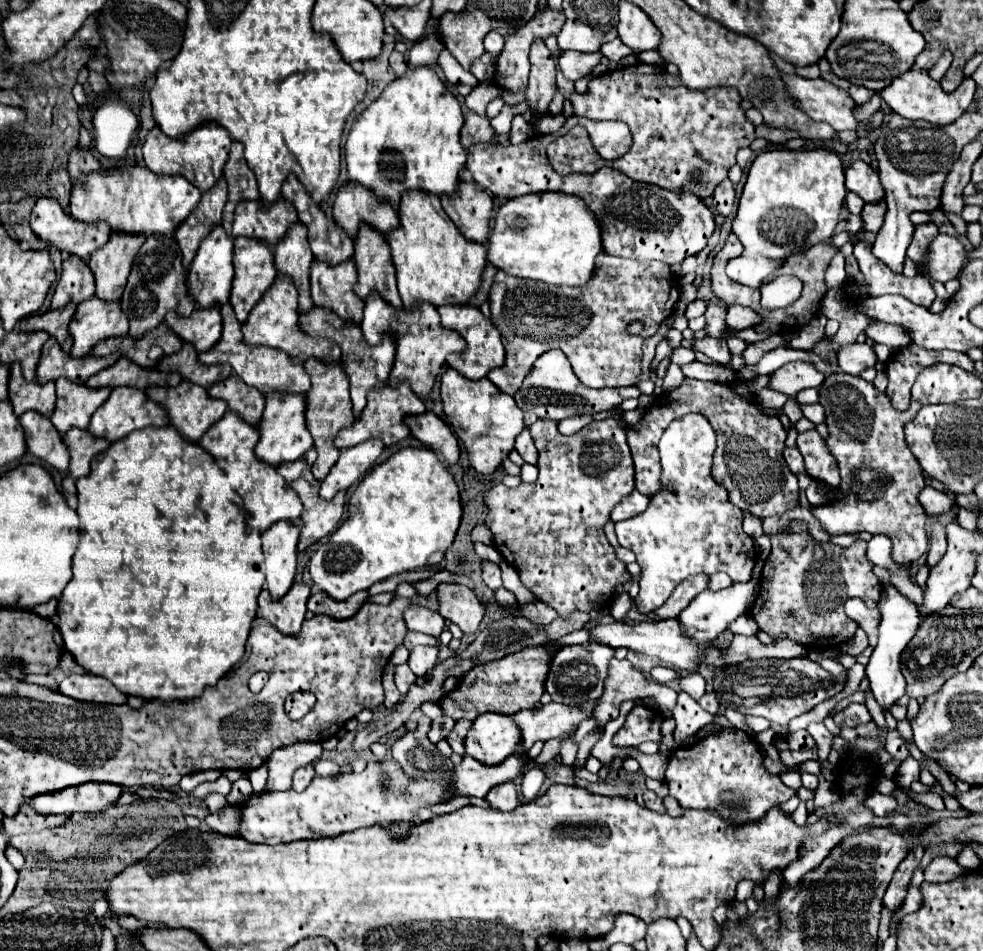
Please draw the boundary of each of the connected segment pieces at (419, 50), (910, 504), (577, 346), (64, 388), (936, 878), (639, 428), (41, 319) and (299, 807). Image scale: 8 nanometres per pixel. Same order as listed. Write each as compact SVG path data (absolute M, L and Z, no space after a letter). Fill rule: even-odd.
M435 28L427 30L425 38L423 40L417 40L415 46L411 48L409 52L409 68L419 68L419 66L425 66L425 68L435 68L439 70L439 54L443 52L443 44L439 40L439 36L435 34Z
M843 372L825 378L819 386L819 404L825 408L825 424L829 428L825 444L837 458L843 498L811 506L811 514L821 522L827 534L871 532L889 536L893 542L891 558L897 564L915 562L927 552L927 514L917 500L925 488L925 478L919 462L905 444L903 414L897 412L889 398L871 382ZM852 480L857 480L857 494L851 492Z
M605 252L597 256L595 274L583 288L569 286L549 286L537 280L523 280L515 276L507 276L505 272L497 272L495 284L491 288L491 322L503 336L503 344L507 350L505 364L487 374L487 378L505 394L515 396L521 388L523 378L533 368L535 360L541 352L561 348L569 358L573 372L577 378L589 388L607 388L607 386L635 386L641 376L641 344L643 336L627 334L627 324L631 320L641 320L643 324L661 324L673 310L679 300L677 280L671 276L667 264L659 262L637 262L615 258ZM531 326L535 326L535 336L529 336Z
M59 378L57 382L57 404L51 416L53 426L65 434L71 428L87 428L93 412L107 400L109 388L91 390L81 384L73 384L67 378Z
M937 856L931 860L931 864L923 870L927 882L949 882L965 874L965 868L957 864L955 858L949 856Z
M685 378L673 392L657 396L645 416L635 426L627 426L627 442L635 462L635 488L639 488L639 492L645 496L655 496L655 492L663 488L659 480L661 464L657 442L675 418L689 412L703 414L715 430L717 450L713 456L711 478L729 492L729 498L737 508L765 518L799 506L799 480L783 460L787 430L779 416L761 412L761 406L753 398L737 394L737 390L727 382L703 382L695 378Z
M69 304L61 310L49 310L41 316L31 316L31 318L25 318L21 324L19 324L19 330L21 332L47 332L51 338L59 340L59 346L63 346L63 352L71 352L71 336L67 332L67 326L71 322L75 314L75 306Z
M387 758L383 762L369 762L365 772L361 772L361 774L337 774L331 778L315 776L305 792L287 790L287 792L267 792L261 796L249 796L247 800L241 802L241 808L245 808L245 812L243 812L239 836L249 842L259 842L259 844L283 844L283 842L305 840L305 838L339 836L343 832L351 832L351 830L357 830L363 826L375 826L375 824L383 826L385 830L391 830L395 836L405 836L405 832L413 824L421 822L417 818L417 810L425 808L429 804L437 804L441 798L443 798L443 784L429 782L429 780L411 780L403 774L401 766L395 760ZM383 770L389 772L389 776L391 776L389 792L385 792L381 786Z

